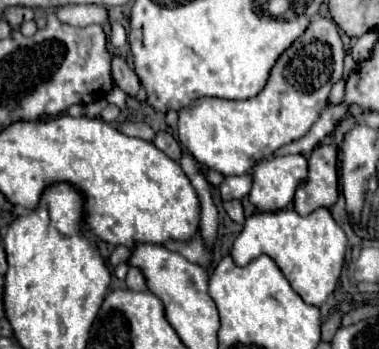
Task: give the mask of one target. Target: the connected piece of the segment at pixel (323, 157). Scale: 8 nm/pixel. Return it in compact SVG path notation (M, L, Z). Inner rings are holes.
M320 145L312 151L312 173L310 179L304 181L298 189L296 189L296 197L294 197L294 209L300 215L308 215L318 207L326 207L330 209L336 199L338 199L338 157L336 157L336 147L334 145Z

